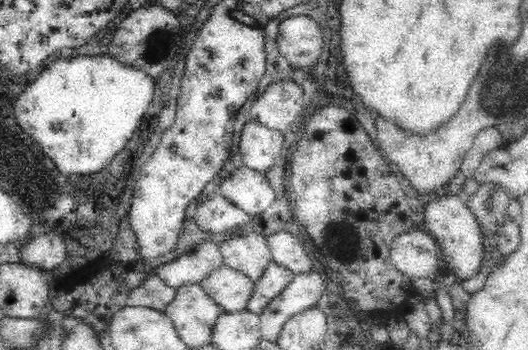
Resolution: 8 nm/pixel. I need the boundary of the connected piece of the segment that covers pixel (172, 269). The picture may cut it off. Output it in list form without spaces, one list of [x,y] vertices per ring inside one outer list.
[[[212,237],[199,240],[188,251],[181,252],[170,262],[156,268],[158,276],[173,289],[184,283],[199,283],[223,263],[219,244]]]

